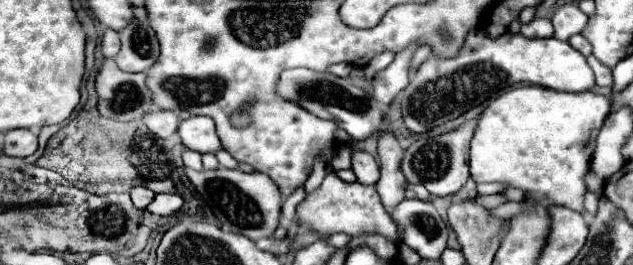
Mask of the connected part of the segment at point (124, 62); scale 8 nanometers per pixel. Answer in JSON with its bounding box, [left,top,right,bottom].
[115,19,159,73]

